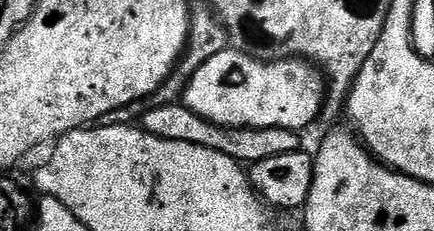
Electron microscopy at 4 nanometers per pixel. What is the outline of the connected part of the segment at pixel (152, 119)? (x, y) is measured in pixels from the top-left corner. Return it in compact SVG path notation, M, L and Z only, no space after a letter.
M183 101L164 102L161 106L152 106L138 119L141 130L150 136L158 136L162 140L178 140L178 144L198 144L202 148L210 148L214 152L222 152L222 156L230 156L241 164L251 164L258 160L270 160L273 156L286 156L286 152L301 149L301 135L286 128L234 128L219 126L194 112Z

